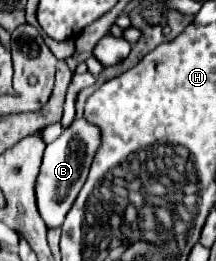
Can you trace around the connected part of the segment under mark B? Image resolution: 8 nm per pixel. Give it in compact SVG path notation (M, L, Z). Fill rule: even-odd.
M79 118L67 130L63 130L63 134L55 142L51 142L45 148L41 170L35 180L35 202L39 208L39 216L43 218L47 228L59 228L63 224L65 214L69 212L71 204L75 202L79 190L85 184L87 164L91 164L97 146L99 146L99 130L87 124L87 120Z

